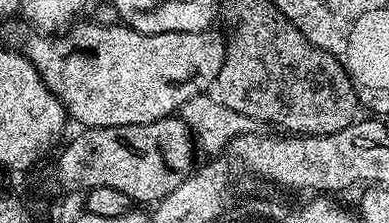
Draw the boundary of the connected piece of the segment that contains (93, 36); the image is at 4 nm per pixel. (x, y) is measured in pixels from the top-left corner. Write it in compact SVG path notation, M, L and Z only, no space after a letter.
M123 22L116 25L80 23L73 23L59 34L32 34L36 36L22 45L22 51L34 70L38 70L42 82L46 82L49 90L60 99L65 113L84 128L134 126L179 113L190 98L205 95L215 85L222 70L226 43L223 31L146 34Z

